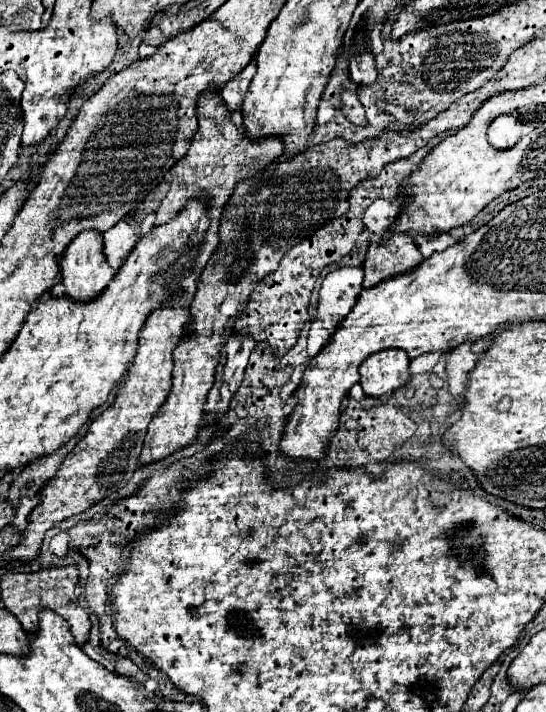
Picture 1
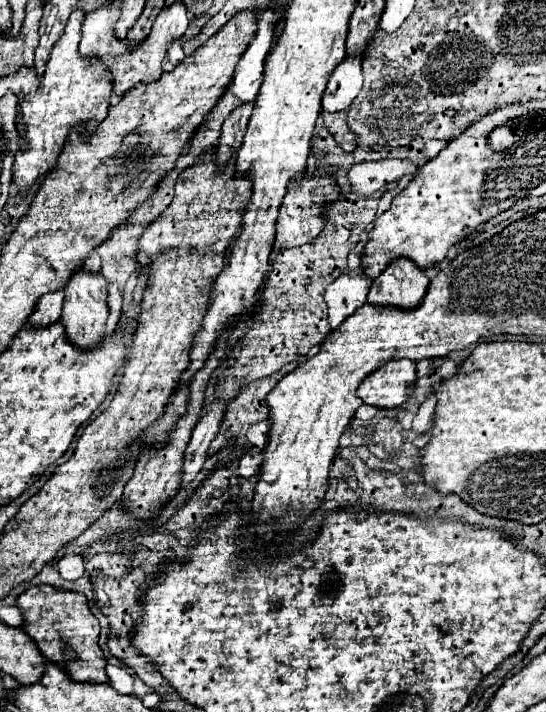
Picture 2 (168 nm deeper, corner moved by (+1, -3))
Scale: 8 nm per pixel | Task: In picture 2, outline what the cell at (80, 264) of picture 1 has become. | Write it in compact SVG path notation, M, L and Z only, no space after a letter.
M76 270L70 282L66 284L64 292L66 298L62 308L62 326L66 330L66 338L80 350L90 350L98 346L98 340L102 340L104 336L104 324L108 318L106 280L100 274L86 274L84 270Z

